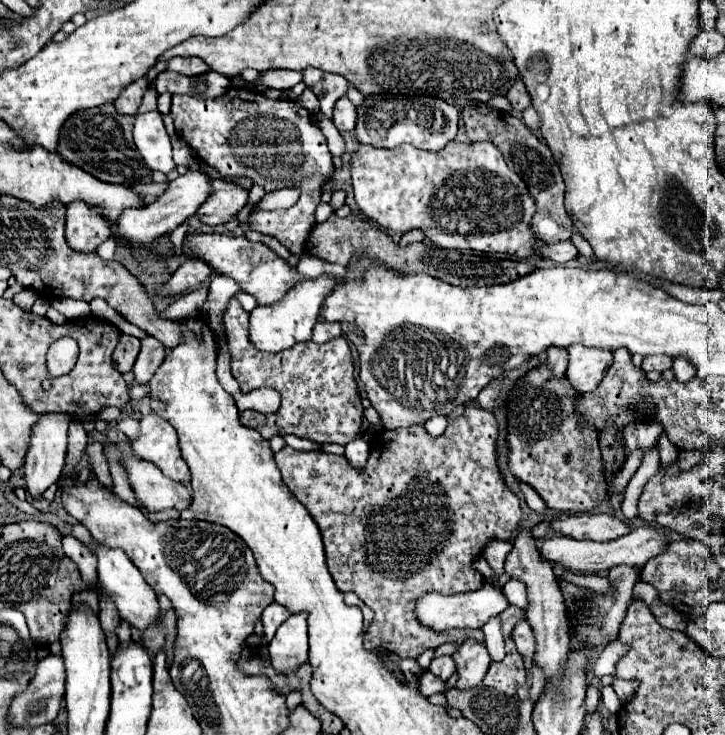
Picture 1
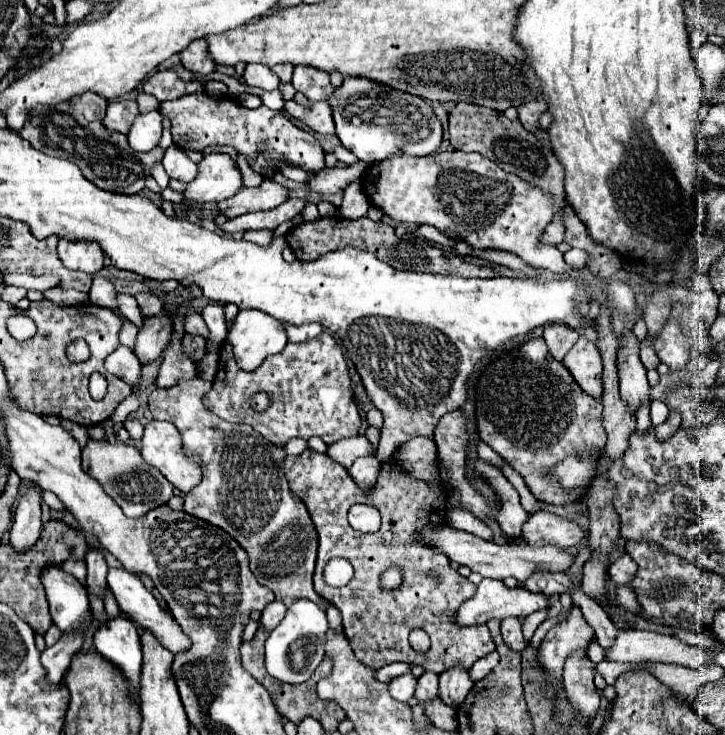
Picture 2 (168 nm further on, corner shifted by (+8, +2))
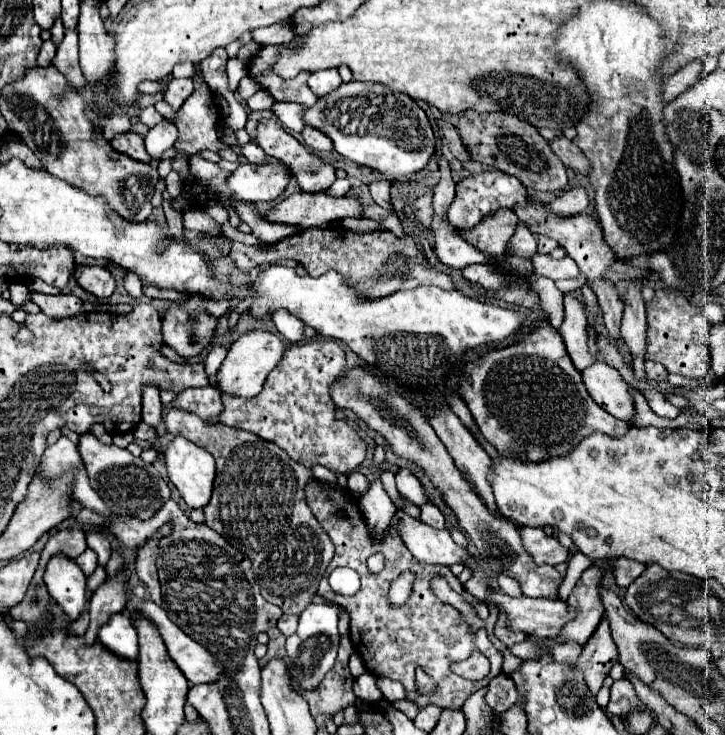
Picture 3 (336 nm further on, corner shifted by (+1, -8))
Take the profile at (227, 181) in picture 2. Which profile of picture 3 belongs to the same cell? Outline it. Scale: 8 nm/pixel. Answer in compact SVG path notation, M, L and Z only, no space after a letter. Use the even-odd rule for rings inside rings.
M241 163L229 177L229 191L243 203L263 203L275 201L287 187L291 171L283 163L251 165Z

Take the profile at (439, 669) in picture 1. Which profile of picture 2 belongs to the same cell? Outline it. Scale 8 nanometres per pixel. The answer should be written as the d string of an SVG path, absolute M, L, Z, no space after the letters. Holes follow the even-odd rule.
M426 671L426 673L418 679L414 697L416 697L420 703L428 703L428 701L432 701L434 697L438 697L438 677L436 677L436 673L428 673L428 671Z

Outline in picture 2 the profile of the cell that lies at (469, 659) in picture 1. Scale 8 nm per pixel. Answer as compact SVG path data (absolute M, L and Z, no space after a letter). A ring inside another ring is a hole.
M450 669L448 673L440 675L440 699L448 707L458 707L468 691L472 689L472 679L466 669Z

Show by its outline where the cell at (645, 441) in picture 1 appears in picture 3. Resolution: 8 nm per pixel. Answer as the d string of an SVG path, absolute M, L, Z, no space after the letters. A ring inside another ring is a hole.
M639 281L631 283L625 295L625 313L621 321L621 337L625 339L633 357L645 359L647 347L647 321L645 321L645 303L639 291Z

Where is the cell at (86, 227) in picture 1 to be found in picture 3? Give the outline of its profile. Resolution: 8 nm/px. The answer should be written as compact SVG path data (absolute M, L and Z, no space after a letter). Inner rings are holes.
M77 265L75 279L85 291L97 297L109 297L115 291L113 275L109 273L107 267L101 265Z

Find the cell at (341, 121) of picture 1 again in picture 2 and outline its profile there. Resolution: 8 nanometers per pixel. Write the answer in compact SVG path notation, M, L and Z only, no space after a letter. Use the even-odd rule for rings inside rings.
M286 101L286 103L284 103L284 111L286 111L290 117L294 117L294 119L306 123L306 125L308 125L312 131L316 131L316 133L322 133L322 135L334 133L332 111L328 109L328 103L326 103L326 101L316 101L316 103L310 101L308 107L298 105L298 103L294 103L294 101Z

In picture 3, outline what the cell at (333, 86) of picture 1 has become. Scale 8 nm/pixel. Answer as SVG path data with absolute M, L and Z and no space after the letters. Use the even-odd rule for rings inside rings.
M325 69L325 71L315 71L309 77L309 89L317 95L323 97L331 91L335 91L335 87L339 87L343 81L337 73L337 69Z

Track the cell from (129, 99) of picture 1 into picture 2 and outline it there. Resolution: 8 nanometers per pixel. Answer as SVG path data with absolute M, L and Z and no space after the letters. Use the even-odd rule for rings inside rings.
M120 99L116 103L108 103L108 113L104 117L104 127L126 135L136 117L138 117L138 105L132 99Z

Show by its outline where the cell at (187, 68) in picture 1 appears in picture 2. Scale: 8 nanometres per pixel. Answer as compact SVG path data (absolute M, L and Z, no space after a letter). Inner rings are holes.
M198 39L192 45L188 45L188 49L184 49L180 53L180 57L182 57L184 67L190 69L190 71L194 71L194 73L208 75L208 73L216 71L216 63L212 61L212 57L208 53L206 39Z

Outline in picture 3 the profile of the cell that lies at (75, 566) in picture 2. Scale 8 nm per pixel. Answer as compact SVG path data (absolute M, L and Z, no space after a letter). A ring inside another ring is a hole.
M87 549L83 555L79 555L79 559L75 563L81 567L85 577L89 577L95 571L95 567L97 567L97 555L91 549Z

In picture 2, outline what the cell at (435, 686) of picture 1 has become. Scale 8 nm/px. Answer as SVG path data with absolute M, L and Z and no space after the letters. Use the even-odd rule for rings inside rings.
M412 673L398 675L398 677L394 677L394 679L388 683L390 695L392 695L396 701L404 701L404 703L414 695L414 689L416 689L416 679L414 679Z

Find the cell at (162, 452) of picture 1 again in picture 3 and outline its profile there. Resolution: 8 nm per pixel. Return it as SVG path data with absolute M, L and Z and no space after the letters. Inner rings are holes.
M175 437L163 451L169 481L191 507L205 507L211 499L215 479L215 459L185 437Z

